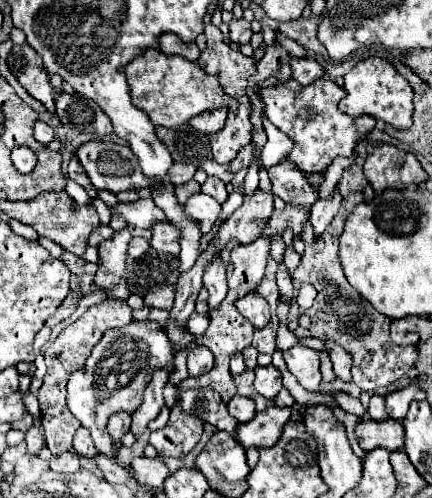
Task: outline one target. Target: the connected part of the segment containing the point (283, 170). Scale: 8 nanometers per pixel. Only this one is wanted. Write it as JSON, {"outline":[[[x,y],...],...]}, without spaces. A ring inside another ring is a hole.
{"outline":[[[290,161],[274,165],[266,171],[270,175],[274,195],[282,197],[286,203],[294,203],[304,209],[310,209],[314,205],[314,201],[318,201],[318,195],[306,181],[304,173],[300,169],[296,169]]]}

